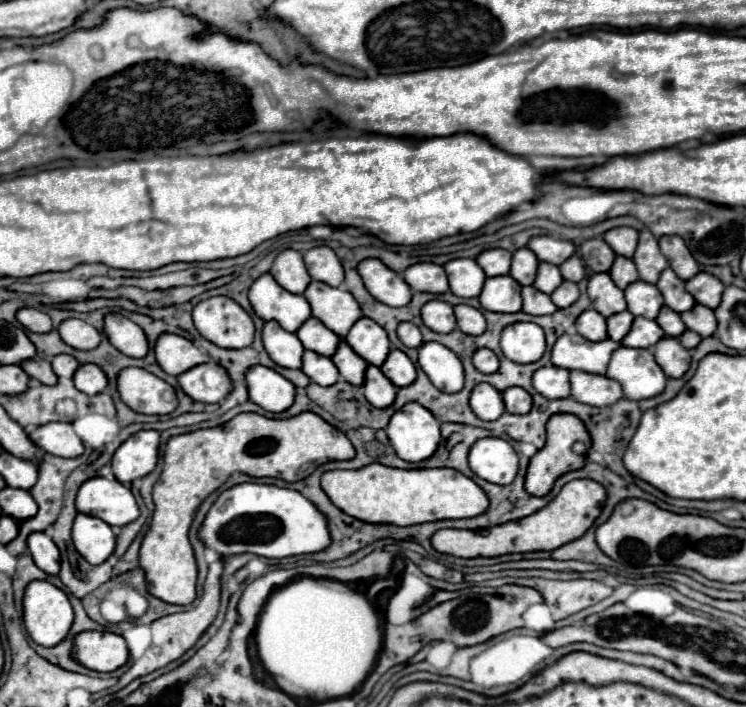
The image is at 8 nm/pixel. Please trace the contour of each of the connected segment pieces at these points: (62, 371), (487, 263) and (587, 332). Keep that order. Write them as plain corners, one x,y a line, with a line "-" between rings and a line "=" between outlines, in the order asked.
59,354
57,358
51,360
51,364
53,364
53,370
59,378
71,378
75,374
75,370
79,368
79,362
67,354
=
493,248
493,250
481,252
477,256
477,264
485,270
487,276
505,276
505,274
509,274
511,258
513,258
513,254
509,250
=
593,308
591,310
585,310
577,318
575,330
577,330
577,334
581,334
583,338
587,338
591,342
607,340
607,324
605,324
605,318
601,314
597,314

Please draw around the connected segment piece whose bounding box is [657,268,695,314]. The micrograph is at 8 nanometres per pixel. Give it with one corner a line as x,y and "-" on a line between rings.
667,268
659,282
657,282
657,288
661,290
663,298
665,298
665,306
669,306
673,312
687,312
695,306
695,300
693,296
685,290
685,282
681,278
677,278
677,274

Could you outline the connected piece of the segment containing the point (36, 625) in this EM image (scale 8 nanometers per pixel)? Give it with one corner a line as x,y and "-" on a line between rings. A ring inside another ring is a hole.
37,580
25,590
23,622
37,644
47,648
57,646
71,630
73,606
63,590

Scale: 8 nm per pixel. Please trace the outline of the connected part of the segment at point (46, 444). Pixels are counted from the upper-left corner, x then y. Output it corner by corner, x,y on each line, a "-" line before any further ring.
49,422
45,426
37,426
29,432
29,438
45,452
61,458
77,458
85,452
85,446
75,434
71,422

